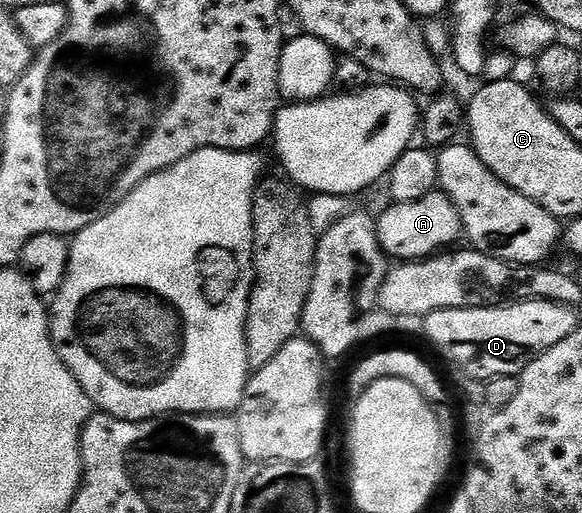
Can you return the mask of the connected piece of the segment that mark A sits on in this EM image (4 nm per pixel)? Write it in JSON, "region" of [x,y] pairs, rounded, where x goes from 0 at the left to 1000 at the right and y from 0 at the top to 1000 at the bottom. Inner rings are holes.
{"region":[[[758,370],[716,386],[716,394],[674,396],[658,415],[649,415],[651,476],[660,499],[679,511],[730,507],[773,485],[787,460],[797,458],[792,417],[785,402]]]}

